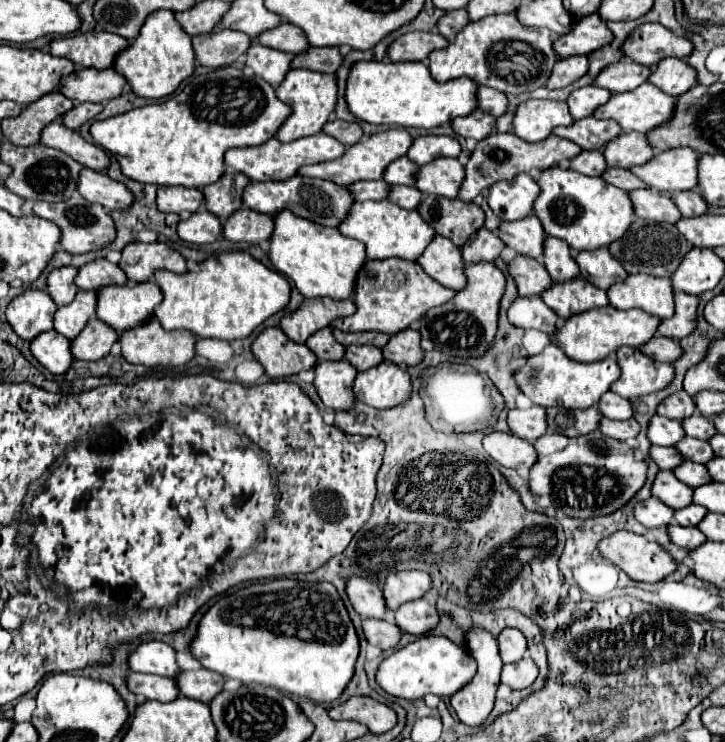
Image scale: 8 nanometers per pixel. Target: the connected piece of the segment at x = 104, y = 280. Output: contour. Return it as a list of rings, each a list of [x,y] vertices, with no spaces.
[[[94,259],[78,269],[78,275],[74,283],[80,289],[98,289],[100,285],[124,285],[126,275],[120,271],[118,265],[106,261],[106,259]]]

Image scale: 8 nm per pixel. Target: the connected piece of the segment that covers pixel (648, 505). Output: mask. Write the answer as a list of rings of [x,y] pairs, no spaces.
[[[650,497],[646,501],[638,501],[634,505],[634,517],[644,525],[644,527],[660,527],[660,525],[668,525],[672,521],[674,511],[660,503],[656,497]]]

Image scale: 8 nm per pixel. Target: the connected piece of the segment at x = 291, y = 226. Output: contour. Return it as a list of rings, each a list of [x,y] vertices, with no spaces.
[[[280,211],[272,217],[274,231],[268,239],[270,263],[294,281],[296,289],[306,297],[332,297],[332,299],[352,299],[352,283],[356,271],[364,265],[366,251],[364,245],[352,237],[340,235],[334,227],[324,227],[308,219],[292,215],[292,211]]]

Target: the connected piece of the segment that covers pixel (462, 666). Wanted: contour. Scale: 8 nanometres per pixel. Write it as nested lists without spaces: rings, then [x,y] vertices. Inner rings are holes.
[[[422,635],[414,643],[394,651],[386,657],[376,673],[378,685],[394,697],[422,699],[428,693],[440,697],[452,697],[456,691],[464,689],[476,675],[476,661],[466,647],[456,645],[448,637]]]

